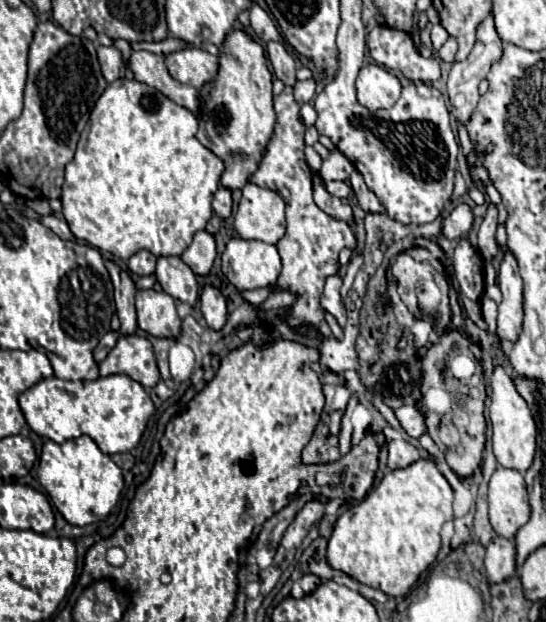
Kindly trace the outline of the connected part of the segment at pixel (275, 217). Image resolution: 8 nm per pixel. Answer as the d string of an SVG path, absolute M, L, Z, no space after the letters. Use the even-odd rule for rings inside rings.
M247 183L235 213L235 231L241 239L257 239L277 245L277 241L285 235L283 199L271 189Z

